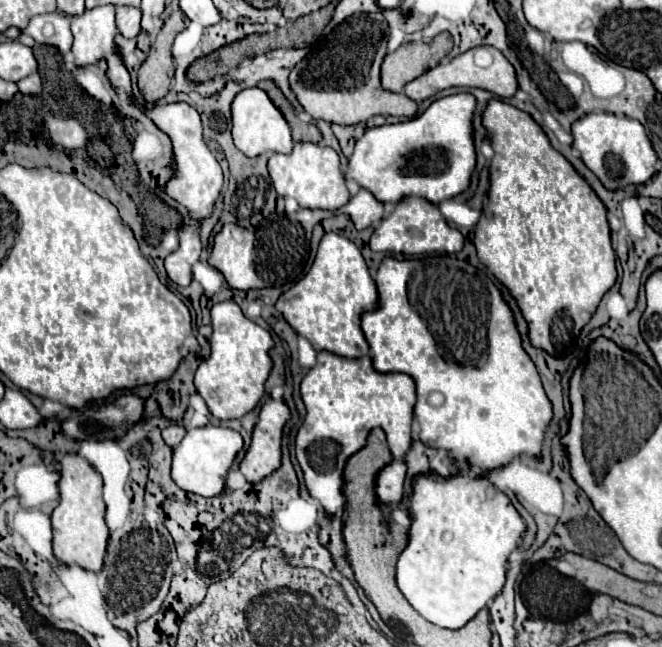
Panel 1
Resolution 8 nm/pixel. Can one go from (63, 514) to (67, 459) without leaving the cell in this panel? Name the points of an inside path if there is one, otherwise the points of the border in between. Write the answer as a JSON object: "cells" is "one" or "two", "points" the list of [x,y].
{"cells":"one","points":[[77,481]]}

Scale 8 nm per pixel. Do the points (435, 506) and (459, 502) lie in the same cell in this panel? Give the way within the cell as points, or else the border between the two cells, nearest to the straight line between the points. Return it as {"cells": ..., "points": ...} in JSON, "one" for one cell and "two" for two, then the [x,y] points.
{"cells":"one","points":[[447,507]]}

